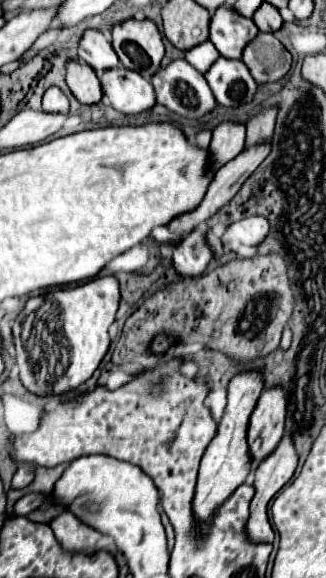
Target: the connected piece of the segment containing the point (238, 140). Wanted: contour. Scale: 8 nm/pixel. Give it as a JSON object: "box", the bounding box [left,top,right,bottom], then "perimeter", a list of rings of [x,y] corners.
{"box":[208,122,246,172],"perimeter":[[[222,122],[212,132],[212,142],[208,146],[208,172],[218,170],[228,160],[238,156],[244,148],[244,134],[246,128],[234,122]]]}

